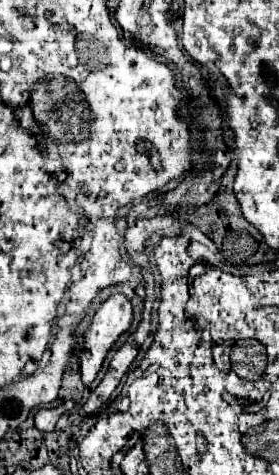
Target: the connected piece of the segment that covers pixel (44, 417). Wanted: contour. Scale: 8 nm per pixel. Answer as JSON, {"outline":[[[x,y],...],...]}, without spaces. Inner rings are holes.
{"outline":[[[67,400],[63,404],[59,404],[57,408],[43,408],[43,410],[39,410],[35,414],[35,426],[37,426],[37,430],[41,430],[41,432],[53,432],[59,416],[65,414],[65,412],[69,412],[73,406],[75,404],[71,400]]]}

